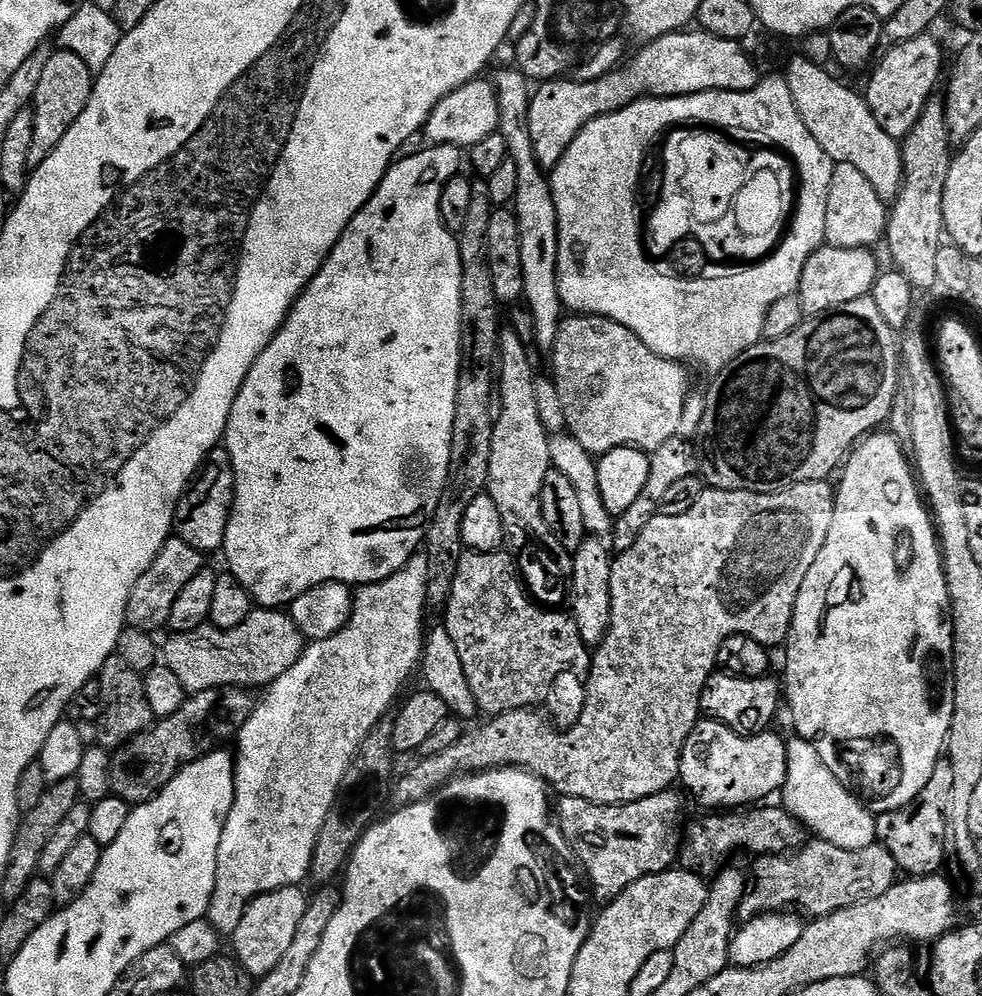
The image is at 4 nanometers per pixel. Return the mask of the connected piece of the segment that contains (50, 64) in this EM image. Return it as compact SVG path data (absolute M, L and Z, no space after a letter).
M56 50L51 53L42 69L42 78L38 78L38 88L32 98L30 111L32 113L32 145L28 154L29 165L41 164L49 154L56 149L58 142L78 122L82 110L92 97L94 73L87 68L86 62L78 55Z

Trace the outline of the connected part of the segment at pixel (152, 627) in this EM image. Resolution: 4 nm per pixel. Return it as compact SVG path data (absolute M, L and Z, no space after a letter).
M179 538L165 540L152 565L142 574L142 578L138 578L138 582L134 582L130 590L127 623L135 631L149 634L156 634L159 628L163 629L170 616L170 606L174 606L178 594L182 594L182 586L186 586L186 582L190 582L190 578L194 578L194 574L198 574L205 567L204 560L205 553L191 548L184 540Z

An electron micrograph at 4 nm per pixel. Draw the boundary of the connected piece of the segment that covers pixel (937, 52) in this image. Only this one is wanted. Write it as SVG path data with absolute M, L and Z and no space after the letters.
M925 34L910 42L902 42L898 46L889 48L883 54L884 57L883 55L879 57L880 65L873 70L872 77L868 80L866 99L878 126L882 126L882 130L886 130L886 134L890 134L895 140L903 141L910 129L924 115L925 108L929 107L928 95L935 90L936 83L940 80L940 67L944 64L944 52L932 34Z

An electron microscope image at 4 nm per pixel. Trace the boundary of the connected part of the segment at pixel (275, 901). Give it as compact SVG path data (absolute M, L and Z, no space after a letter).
M293 886L279 888L248 901L240 912L240 920L236 929L230 933L235 959L241 968L253 978L259 978L274 972L286 950L294 942L294 934L298 934L298 922L302 922L302 914L306 914L309 897L304 896L303 887Z

